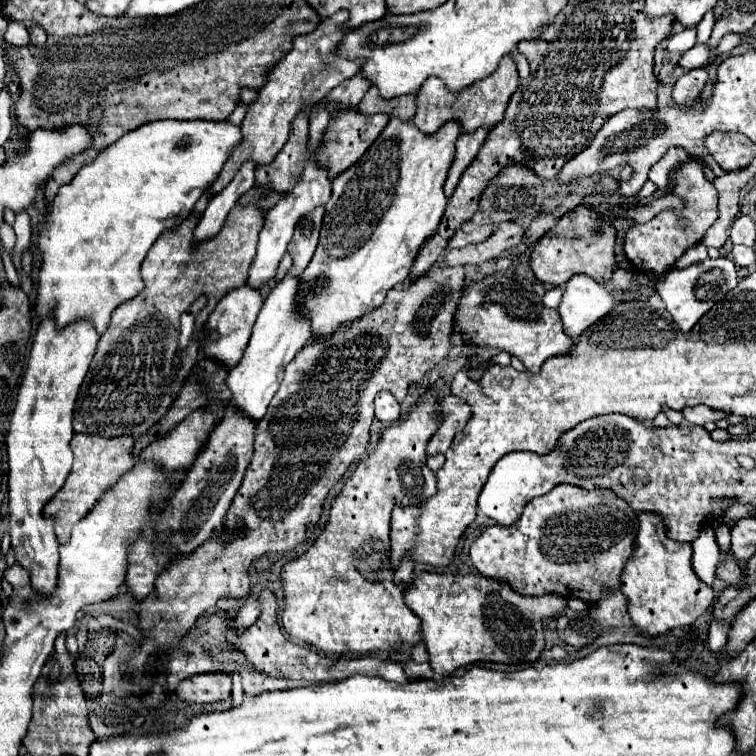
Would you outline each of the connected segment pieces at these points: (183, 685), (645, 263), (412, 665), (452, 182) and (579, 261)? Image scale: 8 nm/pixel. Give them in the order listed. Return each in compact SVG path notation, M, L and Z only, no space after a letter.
M196 674L182 680L176 688L176 696L186 702L218 702L228 700L232 690L230 674Z
M688 160L680 164L672 174L672 186L670 194L678 196L684 202L682 210L662 210L646 224L632 224L626 232L624 252L628 260L640 268L640 272L652 272L652 274L664 274L670 272L676 264L676 260L694 244L698 244L706 230L716 222L718 218L718 192L712 182L704 178L702 162L700 160Z
M412 659L405 662L404 671L407 677L411 680L431 679L434 675L429 663L417 664Z
M480 128L480 130L474 132L474 134L462 134L462 136L458 138L454 162L452 162L450 170L448 170L448 178L446 178L446 184L444 184L444 194L446 194L446 198L452 196L452 192L454 192L456 184L458 184L462 172L464 172L464 170L470 166L470 162L476 158L476 154L478 154L480 146L484 144L486 136L488 136L488 132L486 132L484 128Z
M578 206L572 212L564 214L556 228L548 232L540 242L534 246L530 256L530 268L536 274L536 278L544 284L560 286L566 284L576 274L586 274L594 278L600 284L606 284L612 278L612 266L614 266L614 240L616 230L614 226L604 226L602 230L596 230L598 224L598 212L590 210L588 206Z

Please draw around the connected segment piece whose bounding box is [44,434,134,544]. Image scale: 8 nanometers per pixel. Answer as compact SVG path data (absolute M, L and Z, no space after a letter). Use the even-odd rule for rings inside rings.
M76 434L70 442L70 448L74 452L74 466L68 474L64 486L60 492L44 506L44 516L54 518L56 522L56 536L60 544L66 544L70 540L70 528L82 520L98 502L98 498L118 482L122 474L126 474L134 466L132 458L132 436L120 436L120 438L102 438L102 436L84 436Z

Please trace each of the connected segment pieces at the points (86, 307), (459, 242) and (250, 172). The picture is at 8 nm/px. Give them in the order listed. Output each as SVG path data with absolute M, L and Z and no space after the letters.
M156 120L148 122L118 142L102 150L94 162L82 166L70 184L64 184L50 208L46 208L46 224L40 232L42 268L38 282L36 316L54 316L58 328L74 320L92 320L96 330L104 334L114 308L138 296L144 290L140 266L152 244L186 220L202 194L220 176L222 166L232 148L242 142L240 126L224 120Z
M466 222L464 228L460 228L454 238L450 240L448 248L462 248L466 244L474 244L474 242L484 242L492 232L496 230L496 226L476 226L472 222Z
M250 160L250 162L242 164L242 168L240 168L240 172L234 176L234 180L232 180L220 194L216 194L216 196L210 200L210 204L208 204L202 220L200 220L198 226L194 228L194 240L196 240L196 242L204 242L204 240L214 238L214 236L220 232L220 228L222 228L228 212L232 210L232 206L234 206L234 204L240 200L240 196L242 196L246 190L250 190L252 186L254 186L254 164L252 164L252 160Z

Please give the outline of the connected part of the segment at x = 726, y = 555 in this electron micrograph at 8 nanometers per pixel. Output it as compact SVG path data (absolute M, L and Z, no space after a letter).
M730 550L720 554L718 566L716 566L716 576L722 578L730 586L736 586L736 584L740 584L744 580L742 570L738 570L738 564L736 564L736 560L734 560L734 556L732 556Z

